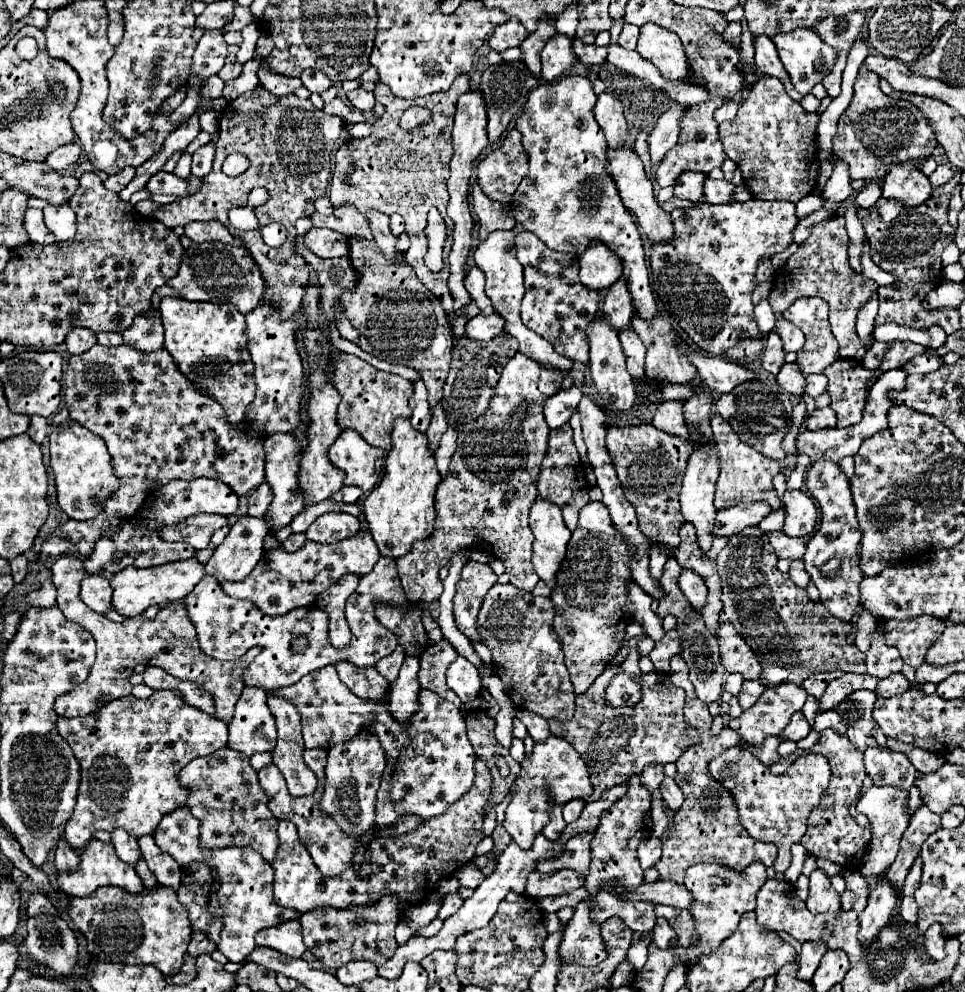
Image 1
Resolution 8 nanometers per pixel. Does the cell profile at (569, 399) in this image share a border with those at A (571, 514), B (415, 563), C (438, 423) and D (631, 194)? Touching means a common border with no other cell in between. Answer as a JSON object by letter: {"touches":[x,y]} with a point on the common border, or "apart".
{"A":{"touches":[559,427]},"B":{"touches":[542,409]},"C":"apart","D":"apart"}

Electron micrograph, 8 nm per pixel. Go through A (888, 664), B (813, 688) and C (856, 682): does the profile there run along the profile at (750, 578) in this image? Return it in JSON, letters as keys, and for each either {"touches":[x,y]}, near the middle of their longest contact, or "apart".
{"A":{"touches":[865,663]},"B":{"touches":[819,672]},"C":{"touches":[855,672]}}

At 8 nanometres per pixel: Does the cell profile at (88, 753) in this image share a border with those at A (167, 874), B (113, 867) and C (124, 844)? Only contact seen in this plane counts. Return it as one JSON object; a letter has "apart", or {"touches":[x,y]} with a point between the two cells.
{"A":{"touches":[145,834]},"B":{"touches":[86,843]},"C":{"touches":[126,830]}}

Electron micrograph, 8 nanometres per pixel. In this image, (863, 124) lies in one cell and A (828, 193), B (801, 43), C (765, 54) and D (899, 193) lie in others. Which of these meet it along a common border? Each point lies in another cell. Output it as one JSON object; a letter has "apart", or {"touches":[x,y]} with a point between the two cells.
{"A":{"touches":[847,166]},"B":"apart","C":"apart","D":{"touches":[893,164]}}

